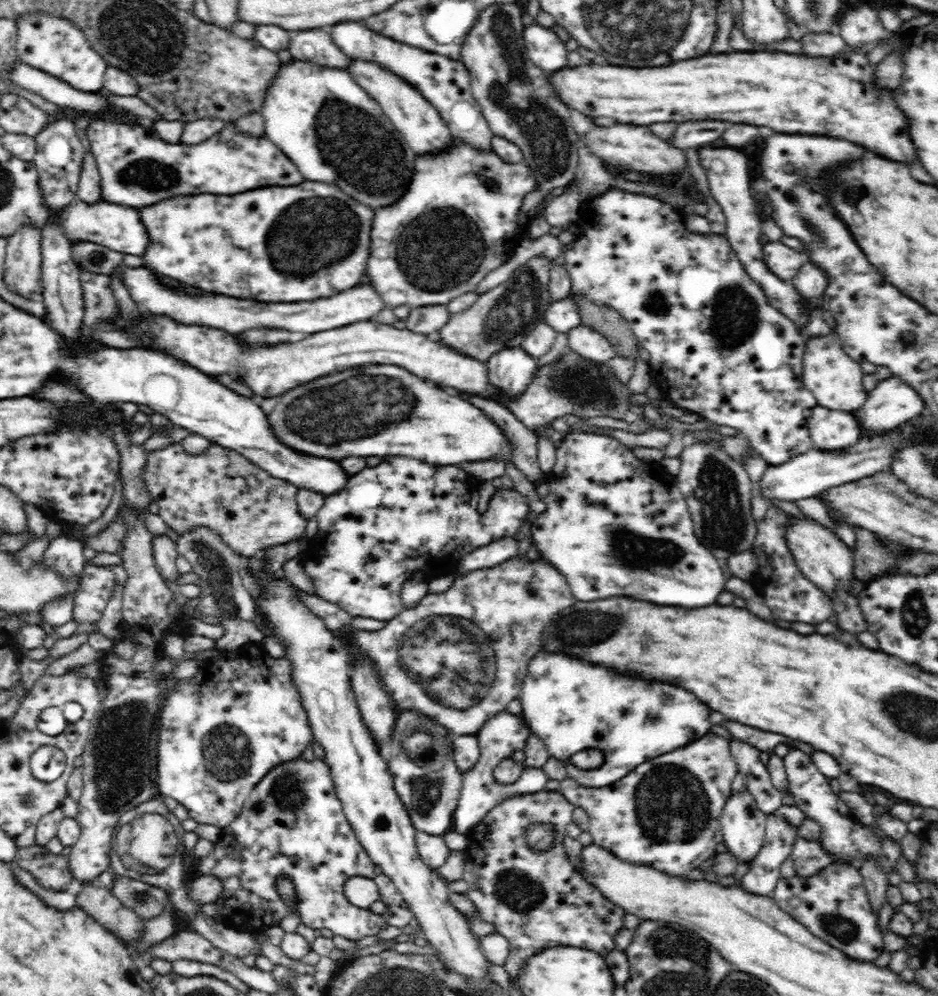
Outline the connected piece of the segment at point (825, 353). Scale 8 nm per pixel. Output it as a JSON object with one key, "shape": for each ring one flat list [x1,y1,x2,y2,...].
{"shape":[[835,333,828,336,809,336,804,354,803,384,814,394,817,406,851,413,865,404,867,393,863,388,861,364,846,355]]}

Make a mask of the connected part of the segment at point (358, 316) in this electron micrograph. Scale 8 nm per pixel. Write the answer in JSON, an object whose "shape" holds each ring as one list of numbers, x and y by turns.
{"shape":[[124,266,121,270,123,270,121,281,129,290,132,300,142,304,148,312,156,316,170,316,172,320,180,324,222,328,230,334,242,334,250,328,284,328,290,332,316,334,316,332,334,330,346,324,370,320,385,307,380,295,369,282,346,288,346,292,340,292,332,298,322,298,322,300,314,300,306,304,266,304,266,302,256,302,256,300,236,300,230,296,190,296,182,290,166,288,150,269,146,269,146,266]]}

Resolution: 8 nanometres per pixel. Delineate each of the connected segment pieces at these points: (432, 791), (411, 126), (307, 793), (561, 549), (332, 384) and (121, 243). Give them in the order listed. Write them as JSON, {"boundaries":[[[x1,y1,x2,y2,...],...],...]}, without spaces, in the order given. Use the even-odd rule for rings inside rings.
{"boundaries":[[[399,710,395,720,390,748,393,749,387,762,392,775,395,791,404,803,410,820,417,832,425,832,430,836,444,837,452,829,452,814,458,806,458,798,463,784,463,771,454,760,451,732,432,718,424,716,417,710]],[[352,60,346,70,353,79,374,99,387,116,387,119,400,132,408,146,414,150,416,157,434,155,452,145,452,133,440,113,426,100,421,92,402,80,397,74,382,68,375,62]],[[296,758,269,770,254,786,238,816,228,826,221,827,220,838,214,842,214,850,208,854,208,858,198,859,193,871,194,878,214,876,220,879,222,894,215,901,218,915,213,919,231,929,252,932,279,926,290,912,276,889,276,881,282,876,294,884,297,912,301,915,302,923,314,930,326,928,335,935,357,941,364,936,378,934,382,927,388,925,384,916,352,905,344,894,344,884,350,878,362,876,374,879,376,868,345,817,334,790,330,767,321,759,306,761]],[[583,431,568,433,555,448,556,459,552,473,548,477,550,493,545,497,546,510,532,520,531,536,532,543,538,548,540,557,544,561,554,565,556,570,560,571,568,581,570,590,573,591,575,599,580,602,590,602,600,600,600,598,610,598,610,596,630,596,636,600,646,600,662,606,684,606,684,608,700,608,700,606,710,606,716,604,716,596,725,590,727,578,722,571,722,562,717,559,694,534,693,520,686,503,686,499,676,483,676,477,671,476,664,468,662,469,662,488,650,488,644,486,644,478,652,476,652,466,642,462,630,448,620,443,617,439,600,436,600,434,589,434]],[[374,364,374,368,350,368,334,376,312,380,280,395,272,414,268,414,268,423,282,444,296,452,336,462,348,456,409,456,438,466,486,459,511,462,510,443,492,419,462,397,426,382,418,380,418,376,410,376,410,372,402,372,402,368,378,368,378,364]],[[72,202,62,212,57,212,62,230,66,232,66,238,70,242,94,242,100,246,106,246,110,250,124,254,142,256,149,246,148,233,145,224,140,220,140,214,136,208,124,208,118,204,98,202,98,204,86,204,86,202]]]}

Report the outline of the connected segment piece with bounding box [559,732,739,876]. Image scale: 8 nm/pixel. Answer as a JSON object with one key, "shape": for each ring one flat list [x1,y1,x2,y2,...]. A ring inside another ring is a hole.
{"shape":[[709,732,682,748,638,764,618,782,600,788,588,788,565,777,560,780,559,792,575,807,580,806,586,811,594,845,606,849,620,860,650,864,652,868,658,868,672,876,686,876,717,855,714,832,721,828,719,818,726,800,732,794,730,786,737,772,739,770,729,747,729,740]]}

